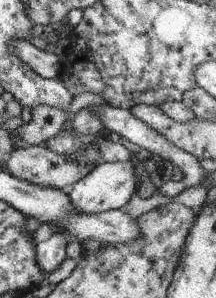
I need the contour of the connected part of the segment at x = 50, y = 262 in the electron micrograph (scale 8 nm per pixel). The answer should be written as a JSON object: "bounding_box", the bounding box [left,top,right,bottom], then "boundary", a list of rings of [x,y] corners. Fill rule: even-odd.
{"bounding_box":[35,233,68,275],"boundary":[[[50,233],[47,238],[36,242],[35,261],[37,261],[37,269],[43,275],[49,275],[65,256],[65,248],[68,242],[68,236],[61,233]]]}

